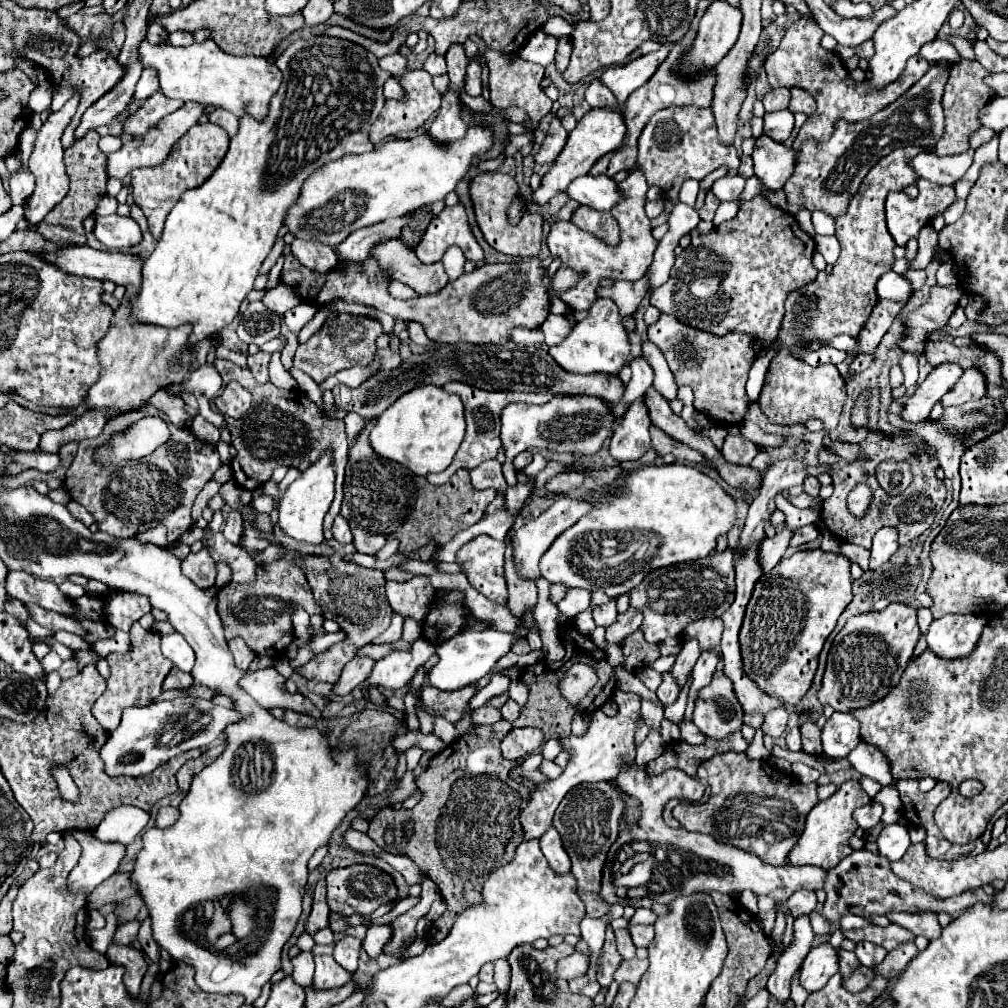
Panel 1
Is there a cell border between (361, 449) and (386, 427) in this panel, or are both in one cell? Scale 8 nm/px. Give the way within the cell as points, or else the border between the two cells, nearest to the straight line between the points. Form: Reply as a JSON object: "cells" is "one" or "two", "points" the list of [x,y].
{"cells":"two","points":[[377,419],[376,425],[369,435],[373,449],[381,457],[392,459],[402,466],[409,468],[415,475],[426,476]]}

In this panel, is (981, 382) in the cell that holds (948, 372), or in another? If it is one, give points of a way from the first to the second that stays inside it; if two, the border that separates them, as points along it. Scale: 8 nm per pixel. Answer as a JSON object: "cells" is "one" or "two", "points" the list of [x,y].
{"cells":"two","points":[[940,403],[941,399],[946,394],[949,394],[949,391],[952,391],[953,387],[959,382],[965,369]]}

